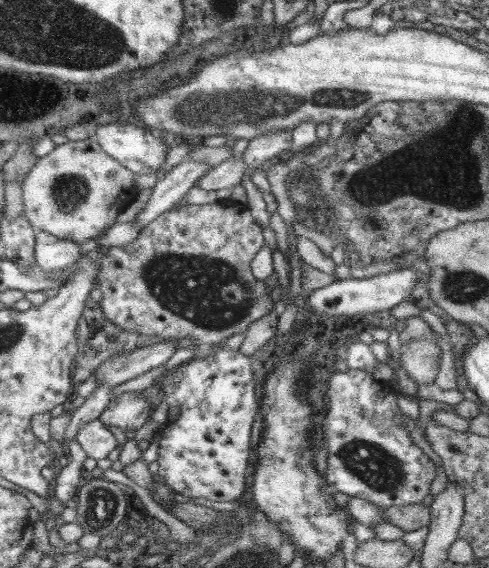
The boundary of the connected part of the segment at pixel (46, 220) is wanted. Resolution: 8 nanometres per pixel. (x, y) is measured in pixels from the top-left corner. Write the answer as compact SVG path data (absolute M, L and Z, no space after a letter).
M95 139L55 145L50 154L37 158L32 170L24 177L21 184L24 217L36 230L45 230L62 240L71 240L81 245L85 240L99 236L103 230L115 224L118 215L129 206L138 192L134 175L136 174L106 154Z

